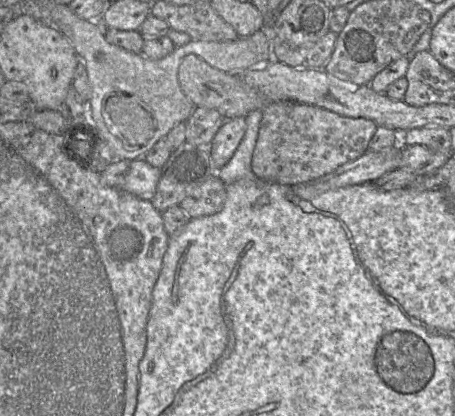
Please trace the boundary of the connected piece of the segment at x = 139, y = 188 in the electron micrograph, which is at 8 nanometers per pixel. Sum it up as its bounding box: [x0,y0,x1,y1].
[121,159,161,200]

